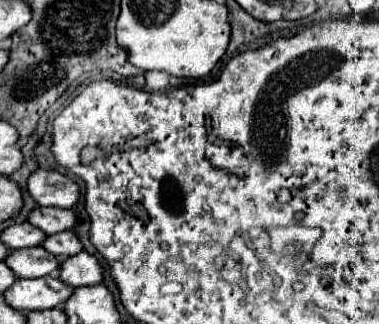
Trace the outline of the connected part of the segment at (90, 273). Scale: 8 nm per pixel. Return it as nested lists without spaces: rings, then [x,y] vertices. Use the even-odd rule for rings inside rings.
[[[86,251],[68,257],[60,263],[60,277],[64,283],[76,287],[82,285],[98,285],[98,283],[88,283],[88,281],[100,281],[102,283],[102,265],[94,255],[88,255]]]

